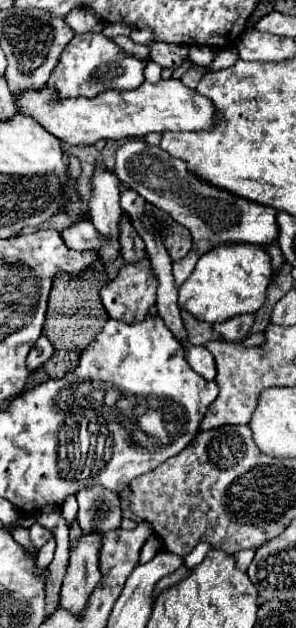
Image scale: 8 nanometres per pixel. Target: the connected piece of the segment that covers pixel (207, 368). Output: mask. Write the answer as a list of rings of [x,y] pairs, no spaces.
[[[189,346],[189,350],[187,350],[187,362],[205,380],[213,380],[215,378],[215,360],[213,360],[211,352],[205,346]]]

